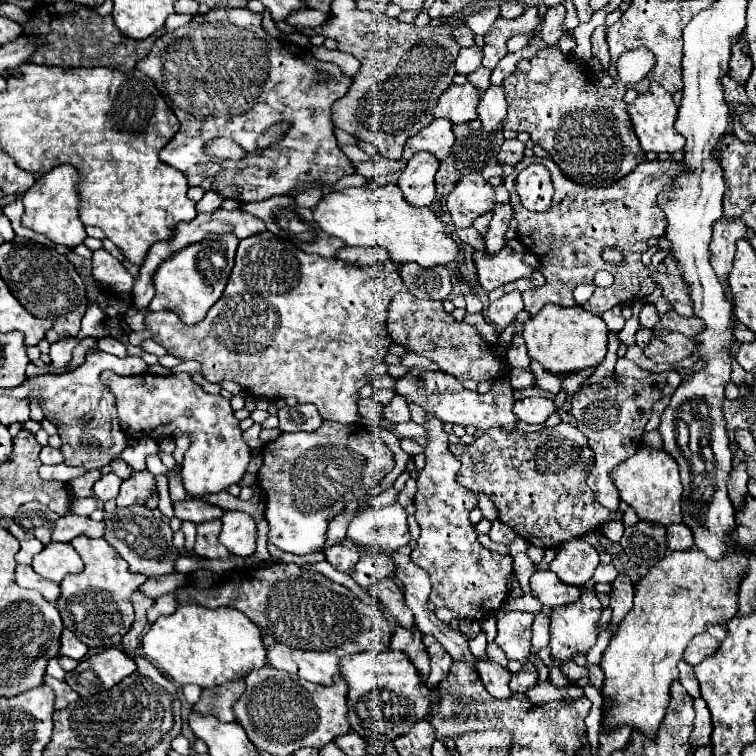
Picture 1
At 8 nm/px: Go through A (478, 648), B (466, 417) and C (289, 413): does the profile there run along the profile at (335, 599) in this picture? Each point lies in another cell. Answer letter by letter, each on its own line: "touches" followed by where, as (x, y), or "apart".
A: apart
B: apart
C: apart

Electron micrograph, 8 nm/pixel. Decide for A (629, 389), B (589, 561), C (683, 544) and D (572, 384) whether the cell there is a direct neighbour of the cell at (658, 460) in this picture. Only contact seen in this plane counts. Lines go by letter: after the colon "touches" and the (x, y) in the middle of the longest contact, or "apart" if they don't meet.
A: touches (614, 469)
B: apart
C: touches (673, 523)
D: apart

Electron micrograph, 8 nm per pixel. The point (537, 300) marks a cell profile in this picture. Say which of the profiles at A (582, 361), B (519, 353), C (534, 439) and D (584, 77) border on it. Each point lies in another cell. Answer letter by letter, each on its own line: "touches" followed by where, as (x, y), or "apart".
A: touches (554, 304)
B: apart
C: apart
D: touches (589, 184)

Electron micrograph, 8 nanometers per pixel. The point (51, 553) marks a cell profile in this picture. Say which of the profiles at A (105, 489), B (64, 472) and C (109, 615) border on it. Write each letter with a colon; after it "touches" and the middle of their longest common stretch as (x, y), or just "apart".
A: apart
B: apart
C: touches (80, 558)

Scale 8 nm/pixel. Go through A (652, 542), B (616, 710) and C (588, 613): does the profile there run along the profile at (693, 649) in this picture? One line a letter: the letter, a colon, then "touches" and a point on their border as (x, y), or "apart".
A: apart
B: touches (689, 642)
C: apart

